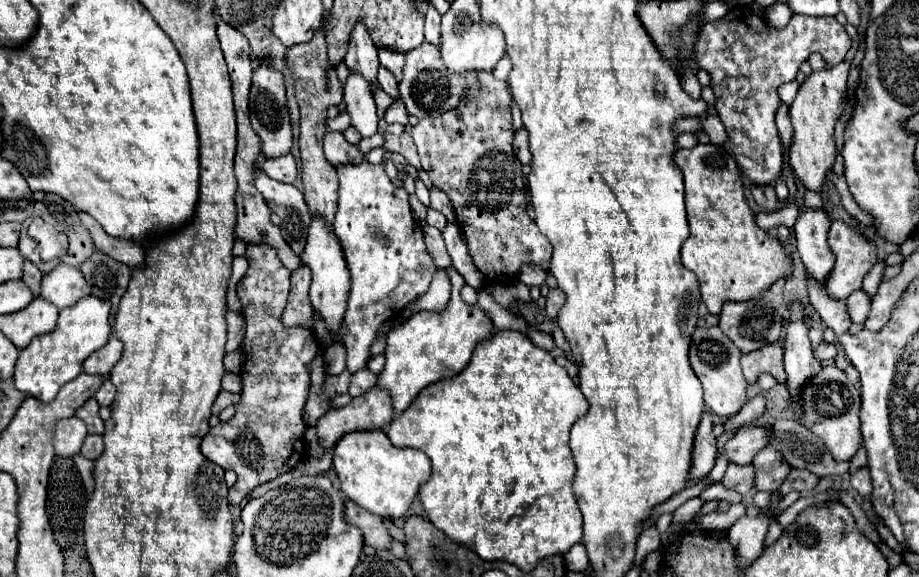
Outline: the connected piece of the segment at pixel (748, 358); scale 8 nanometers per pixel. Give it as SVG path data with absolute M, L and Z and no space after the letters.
M765 346L761 350L753 350L741 356L741 364L747 364L747 384L755 386L757 376L761 372L769 372L777 382L785 382L783 370L783 350L781 346Z

